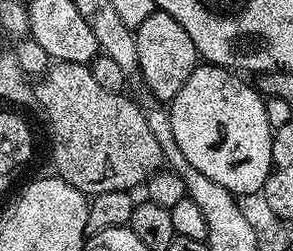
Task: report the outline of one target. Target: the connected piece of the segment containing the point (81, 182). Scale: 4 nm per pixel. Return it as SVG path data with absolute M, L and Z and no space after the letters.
M60 61L52 64L38 80L39 86L34 86L33 97L39 100L40 107L47 112L47 121L51 124L54 172L73 187L88 195L107 191L135 191L138 185L146 186L151 177L164 168L161 146L156 136L149 131L146 116L138 103L122 92L114 93L101 87L88 66Z

